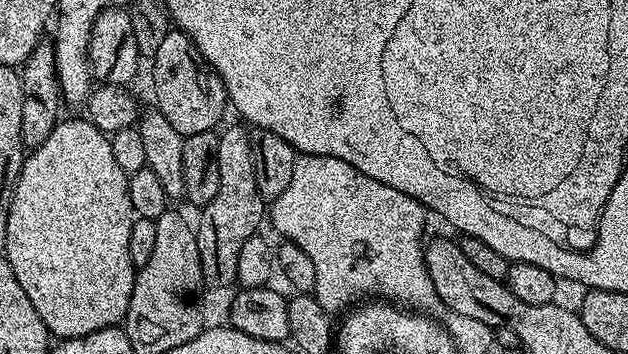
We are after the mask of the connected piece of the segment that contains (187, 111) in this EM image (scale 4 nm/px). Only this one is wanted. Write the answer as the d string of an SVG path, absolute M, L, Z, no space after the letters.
M172 27L165 35L161 47L157 47L151 65L151 81L155 84L155 101L154 108L161 111L161 115L165 115L165 119L169 119L169 124L179 132L182 137L189 135L197 135L201 131L212 131L216 128L215 124L223 117L223 112L228 112L229 102L227 92L223 86L223 80L215 73L210 65L206 64L202 57L195 51L193 39L189 39L189 35L184 33L182 29Z

